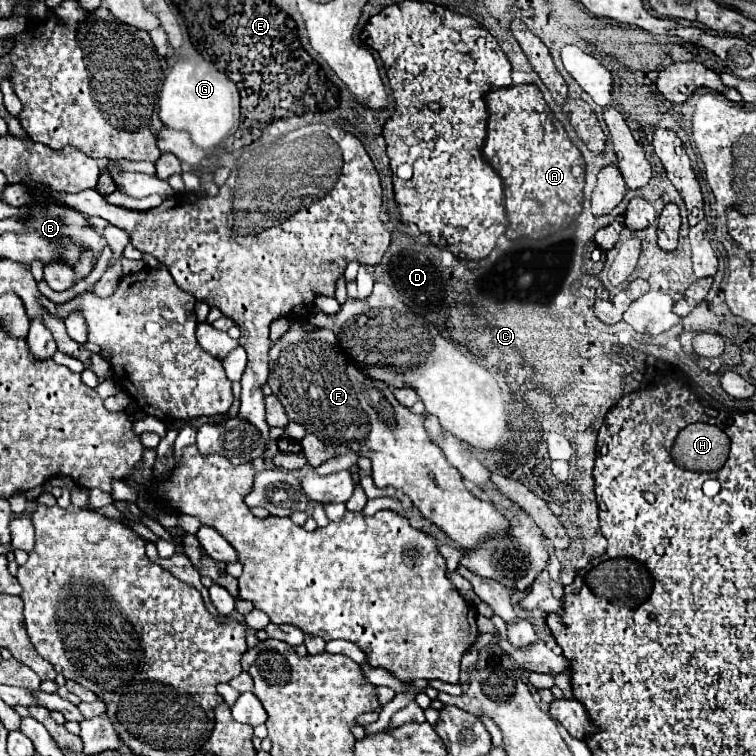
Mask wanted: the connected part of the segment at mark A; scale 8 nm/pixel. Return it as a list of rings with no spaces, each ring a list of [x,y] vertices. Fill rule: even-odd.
[[[511,85],[503,89],[493,89],[485,95],[485,103],[489,109],[489,123],[487,123],[489,129],[483,145],[483,157],[503,179],[505,203],[507,203],[505,237],[543,239],[559,229],[567,229],[567,225],[581,213],[581,205],[583,205],[585,165],[579,149],[571,143],[563,125],[555,119],[553,111],[543,101],[543,95],[535,85],[517,85],[517,87]]]

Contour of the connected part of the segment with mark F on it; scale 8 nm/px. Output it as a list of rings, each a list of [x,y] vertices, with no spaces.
[[[291,321],[287,335],[269,351],[271,373],[267,385],[283,401],[287,415],[321,441],[347,441],[359,455],[369,457],[375,485],[391,485],[403,491],[421,515],[435,523],[455,545],[475,549],[479,541],[487,541],[495,533],[507,533],[505,515],[491,501],[481,501],[469,493],[459,471],[431,443],[424,427],[425,417],[401,407],[383,381],[369,379],[353,367],[337,347],[333,331],[315,329],[307,333],[303,325]]]

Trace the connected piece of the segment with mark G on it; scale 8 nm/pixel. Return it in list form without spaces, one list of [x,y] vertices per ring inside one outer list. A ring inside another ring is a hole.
[[[177,61],[165,77],[159,95],[159,119],[169,129],[187,131],[197,147],[213,151],[223,143],[223,139],[229,137],[239,121],[239,91],[235,83],[213,65]]]

